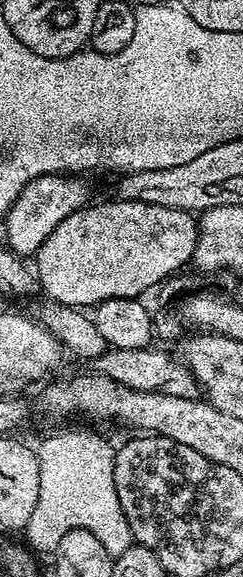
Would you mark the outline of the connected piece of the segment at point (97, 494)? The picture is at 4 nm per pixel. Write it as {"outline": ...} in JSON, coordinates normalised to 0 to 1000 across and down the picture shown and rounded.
{"outline":[[[362,745],[214,752],[156,773],[148,795],[165,799],[156,873],[140,873],[140,889],[107,913],[107,939],[136,955],[226,955],[230,941],[276,919],[387,922],[387,929],[420,936],[420,950],[465,964],[498,960],[547,941],[469,846],[469,773],[420,754],[374,752]]]}

